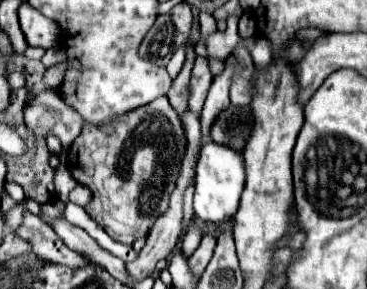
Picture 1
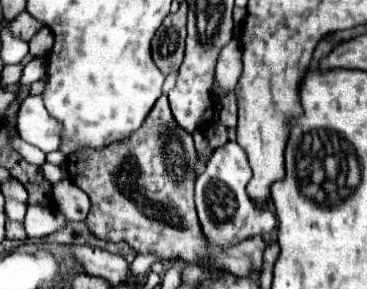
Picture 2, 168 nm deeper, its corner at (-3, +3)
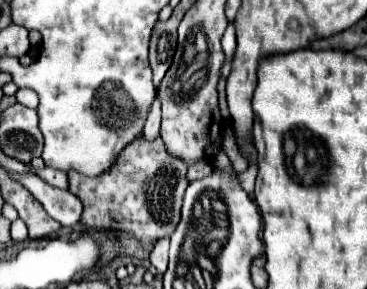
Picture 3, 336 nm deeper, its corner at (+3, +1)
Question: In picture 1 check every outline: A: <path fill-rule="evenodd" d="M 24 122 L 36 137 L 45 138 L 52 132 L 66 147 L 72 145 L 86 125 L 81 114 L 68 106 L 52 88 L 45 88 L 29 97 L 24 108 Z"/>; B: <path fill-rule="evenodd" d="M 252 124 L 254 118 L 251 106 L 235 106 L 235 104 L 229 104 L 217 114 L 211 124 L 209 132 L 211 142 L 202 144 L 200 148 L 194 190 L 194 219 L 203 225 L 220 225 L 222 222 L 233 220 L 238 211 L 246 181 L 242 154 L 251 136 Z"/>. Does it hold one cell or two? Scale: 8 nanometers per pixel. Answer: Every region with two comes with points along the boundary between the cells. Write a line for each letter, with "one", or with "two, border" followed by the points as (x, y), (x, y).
A: one
B: two, border (211, 142), (214, 141), (230, 146), (241, 154)

